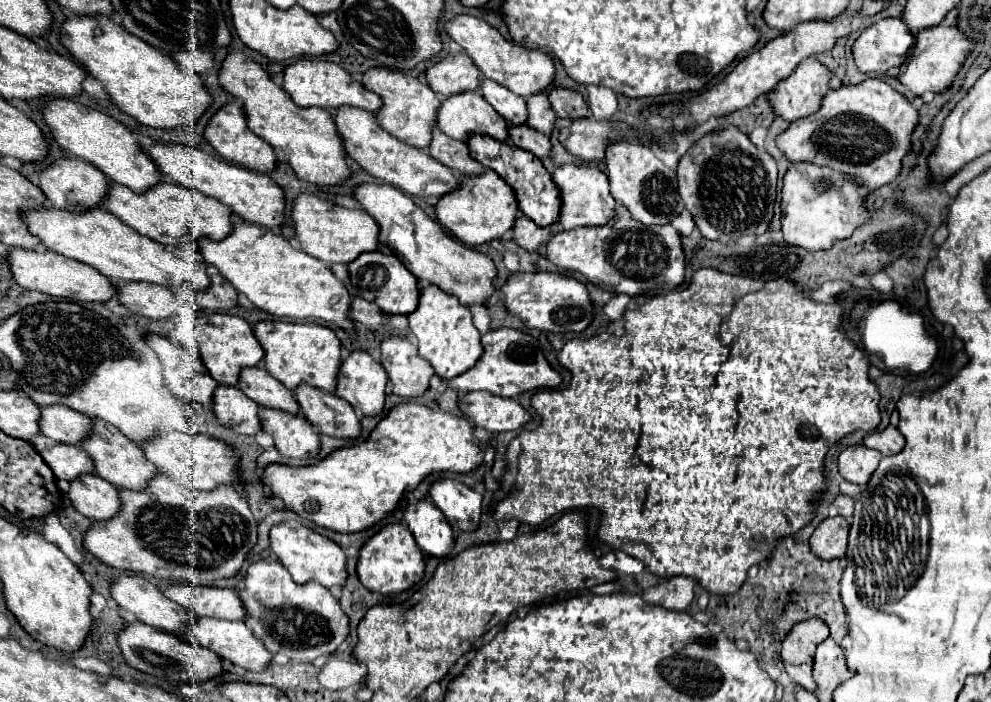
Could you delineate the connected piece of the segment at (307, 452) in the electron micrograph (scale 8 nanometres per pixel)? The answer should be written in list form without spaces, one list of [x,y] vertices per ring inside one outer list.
[[[258,408],[262,430],[274,438],[274,446],[282,456],[306,458],[318,452],[318,432],[302,414],[290,414],[276,408]]]

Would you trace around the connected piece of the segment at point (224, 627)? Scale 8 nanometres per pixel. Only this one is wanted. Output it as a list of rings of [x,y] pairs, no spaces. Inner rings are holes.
[[[198,618],[194,624],[186,630],[186,640],[200,642],[204,648],[216,652],[220,658],[230,660],[232,664],[252,670],[252,672],[264,672],[272,660],[272,654],[264,648],[264,644],[252,636],[252,632],[246,628],[244,622],[230,622],[230,620],[212,620],[212,618]]]

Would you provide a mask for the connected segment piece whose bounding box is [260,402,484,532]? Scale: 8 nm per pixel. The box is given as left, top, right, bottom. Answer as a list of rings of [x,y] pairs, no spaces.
[[[406,402],[394,406],[364,442],[336,448],[314,466],[268,464],[260,480],[274,496],[284,500],[288,510],[296,512],[298,516],[336,532],[360,532],[390,514],[398,506],[402,494],[414,490],[428,474],[442,470],[464,474],[480,466],[482,460],[484,452],[480,446],[476,446],[472,424],[464,416],[452,416],[442,410],[432,410],[424,404]]]

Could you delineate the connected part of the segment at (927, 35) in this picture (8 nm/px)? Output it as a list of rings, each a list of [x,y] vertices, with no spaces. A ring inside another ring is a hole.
[[[932,26],[932,28],[922,28],[916,38],[914,38],[914,46],[912,46],[912,56],[900,66],[900,72],[896,76],[896,80],[910,90],[912,94],[920,96],[924,92],[942,92],[944,88],[948,88],[954,80],[954,76],[958,74],[964,58],[970,54],[970,50],[974,48],[972,38],[964,36],[958,32],[956,26]]]

